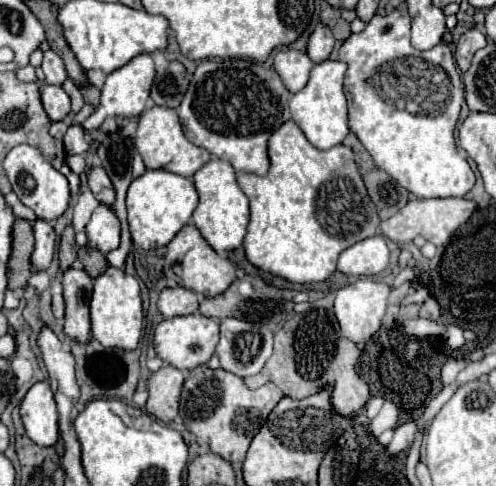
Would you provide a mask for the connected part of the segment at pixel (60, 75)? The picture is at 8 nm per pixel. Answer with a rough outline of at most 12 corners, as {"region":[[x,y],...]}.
{"region":[[44,52],[46,84],[62,86],[68,78],[56,52]]}

